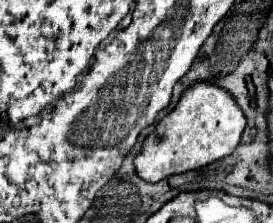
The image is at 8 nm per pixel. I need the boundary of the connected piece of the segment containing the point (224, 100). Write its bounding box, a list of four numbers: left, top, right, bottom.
[135,82,245,182]

